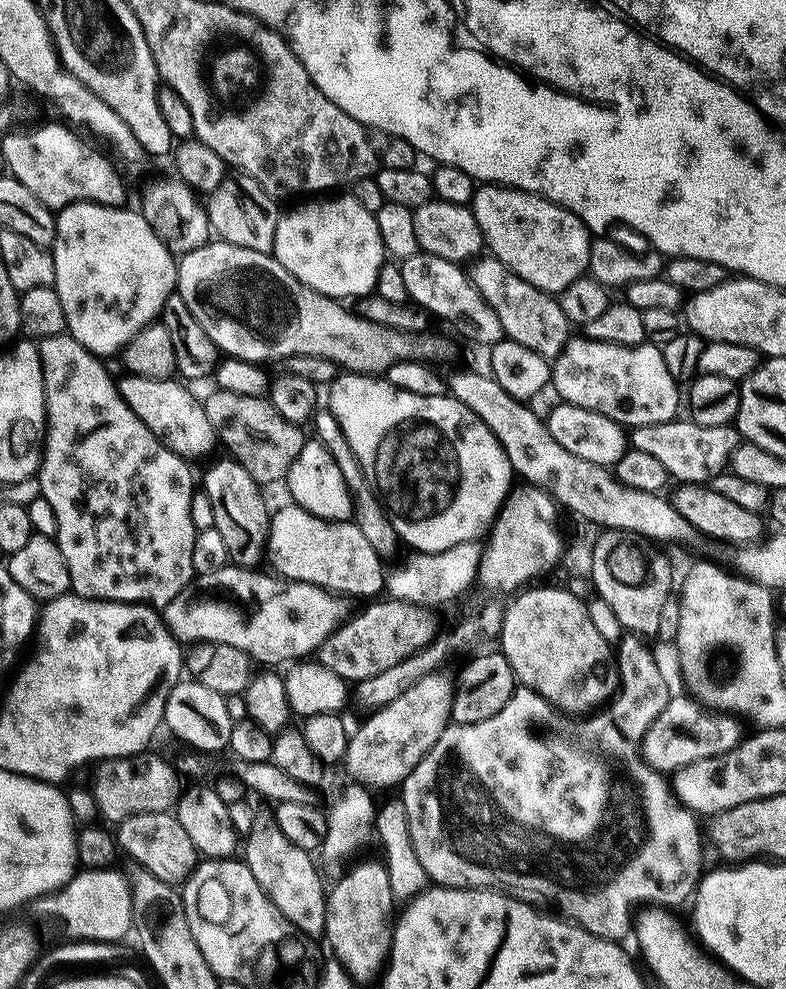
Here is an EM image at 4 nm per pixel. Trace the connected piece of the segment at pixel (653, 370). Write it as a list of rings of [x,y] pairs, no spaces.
[[[587,338],[569,339],[552,364],[551,387],[556,387],[565,404],[594,410],[622,426],[641,428],[677,419],[682,408],[682,388],[666,370],[664,353],[657,345],[645,342],[626,348]]]

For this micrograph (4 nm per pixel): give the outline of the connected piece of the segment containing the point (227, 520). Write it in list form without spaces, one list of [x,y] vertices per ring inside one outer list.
[[[231,458],[216,460],[204,472],[202,490],[214,506],[214,528],[226,542],[229,561],[236,566],[254,566],[265,555],[268,543],[268,522],[270,507],[264,501],[261,485],[246,474],[239,462]]]

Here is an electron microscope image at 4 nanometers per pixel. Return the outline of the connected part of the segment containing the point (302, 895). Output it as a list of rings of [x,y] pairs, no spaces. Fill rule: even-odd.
[[[257,819],[252,832],[246,836],[242,844],[242,859],[248,865],[250,874],[262,886],[262,890],[270,898],[270,902],[284,917],[291,922],[297,932],[305,937],[325,935],[328,918],[328,898],[326,884],[320,881],[320,872],[316,869],[313,853],[302,850],[302,846],[294,846],[282,830],[271,819]]]

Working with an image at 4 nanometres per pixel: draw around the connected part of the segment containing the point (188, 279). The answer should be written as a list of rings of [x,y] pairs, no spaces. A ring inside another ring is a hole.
[[[209,242],[203,244],[200,248],[195,248],[193,252],[183,253],[179,257],[178,267],[176,270],[176,287],[178,294],[182,298],[182,302],[186,302],[186,306],[190,310],[190,314],[194,314],[194,318],[198,318],[198,326],[202,326],[202,330],[206,330],[206,334],[213,342],[216,343],[217,349],[225,357],[235,358],[237,360],[251,360],[253,362],[265,362],[264,360],[283,361],[285,357],[292,355],[316,355],[324,359],[330,359],[341,369],[347,370],[352,374],[384,374],[387,373],[390,366],[394,366],[400,360],[409,359],[408,352],[409,337],[403,332],[395,332],[393,328],[383,328],[369,320],[363,320],[355,311],[347,312],[343,308],[339,299],[324,296],[320,292],[316,292],[310,286],[303,284],[298,278],[294,278],[294,274],[290,274],[290,270],[286,270],[286,266],[282,266],[276,260],[276,257],[258,250],[246,250],[242,246],[234,246],[223,242]]]

